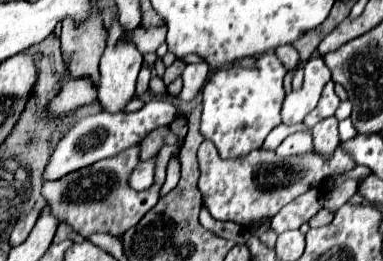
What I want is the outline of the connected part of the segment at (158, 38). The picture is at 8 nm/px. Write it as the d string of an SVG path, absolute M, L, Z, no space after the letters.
M151 27L151 29L133 29L125 33L125 39L135 43L135 47L145 55L145 53L155 53L157 47L165 41L167 27Z

